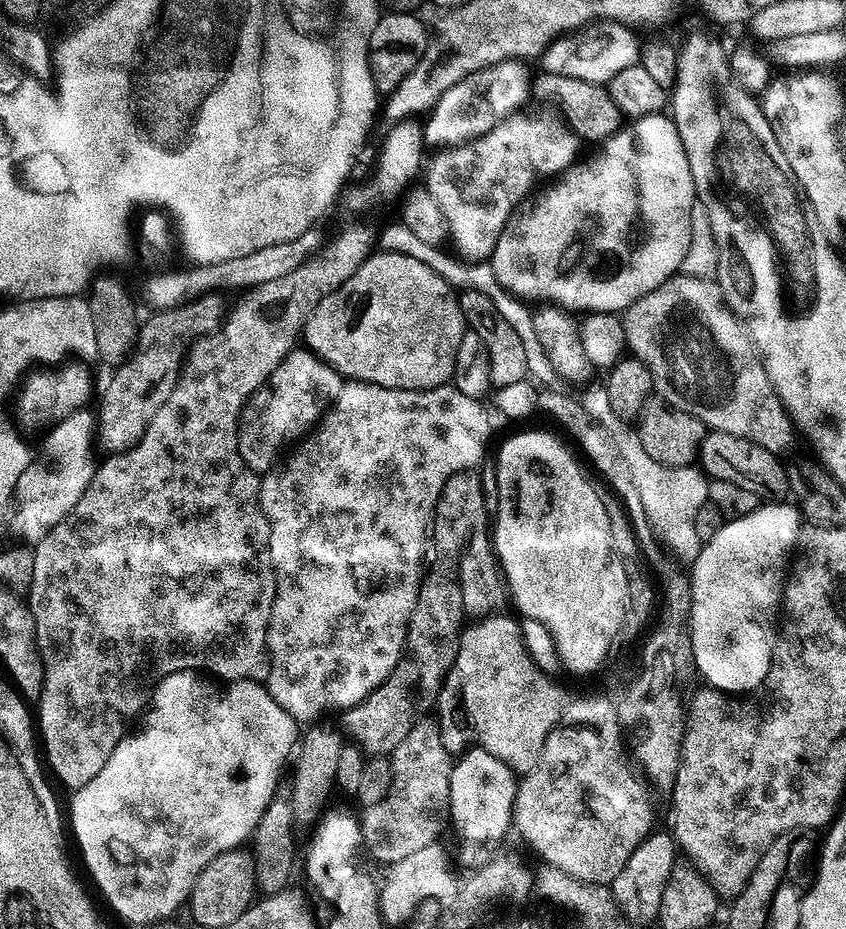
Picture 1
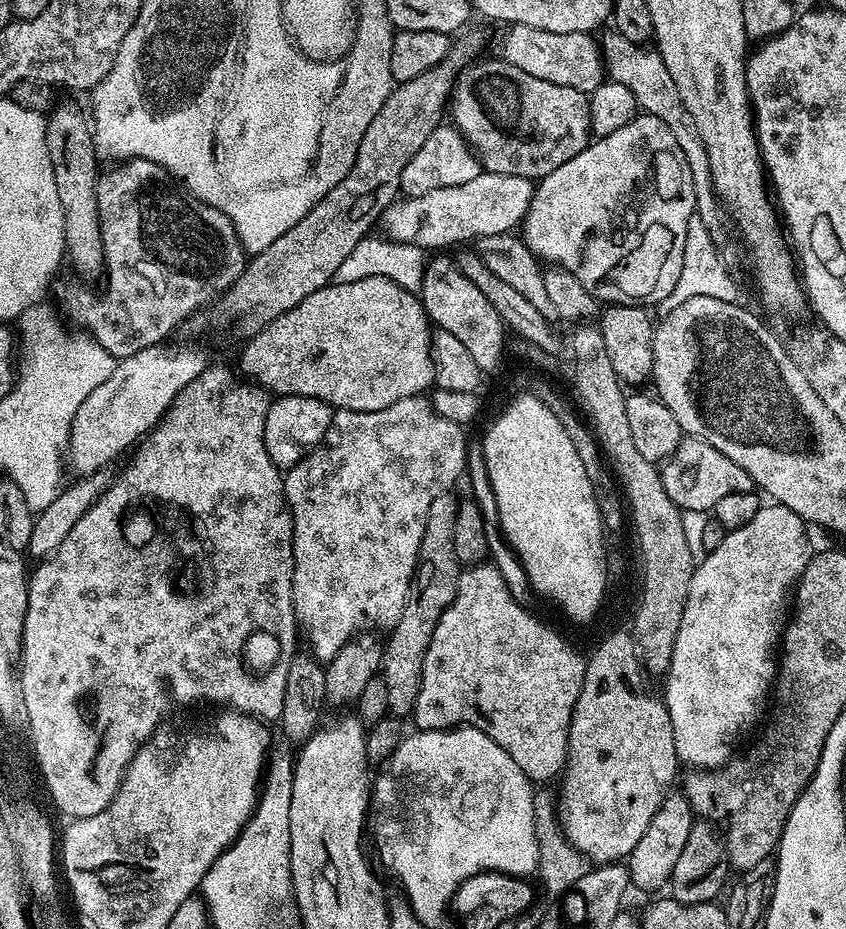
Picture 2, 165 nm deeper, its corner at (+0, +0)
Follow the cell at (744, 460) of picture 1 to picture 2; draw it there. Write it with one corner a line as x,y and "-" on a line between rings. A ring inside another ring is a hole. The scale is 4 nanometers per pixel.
685,435
672,449
660,468
660,478
666,494
675,498
681,505
693,504
696,508
715,509
718,498
735,492
747,492
750,481
746,470
738,462
730,462
722,450
714,450
710,442
697,436

